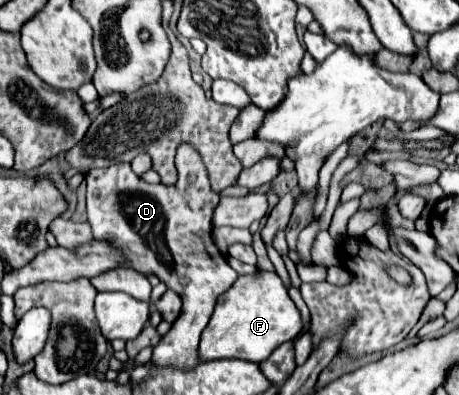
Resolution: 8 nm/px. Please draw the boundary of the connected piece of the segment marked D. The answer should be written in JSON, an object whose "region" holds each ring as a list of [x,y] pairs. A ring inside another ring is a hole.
{"region":[[[182,143],[176,153],[175,161],[179,162],[179,173],[175,186],[163,184],[145,184],[137,174],[133,174],[129,164],[115,164],[103,170],[91,170],[87,174],[87,214],[95,240],[109,242],[115,250],[125,256],[125,266],[145,274],[157,276],[169,290],[179,294],[183,306],[179,318],[171,324],[171,330],[161,336],[159,344],[153,350],[153,362],[159,366],[177,366],[177,368],[193,368],[199,364],[197,346],[203,328],[207,326],[217,298],[229,290],[229,286],[237,280],[237,272],[227,264],[223,252],[211,238],[211,218],[213,210],[219,202],[219,194],[211,190],[205,164],[195,148]]]}

